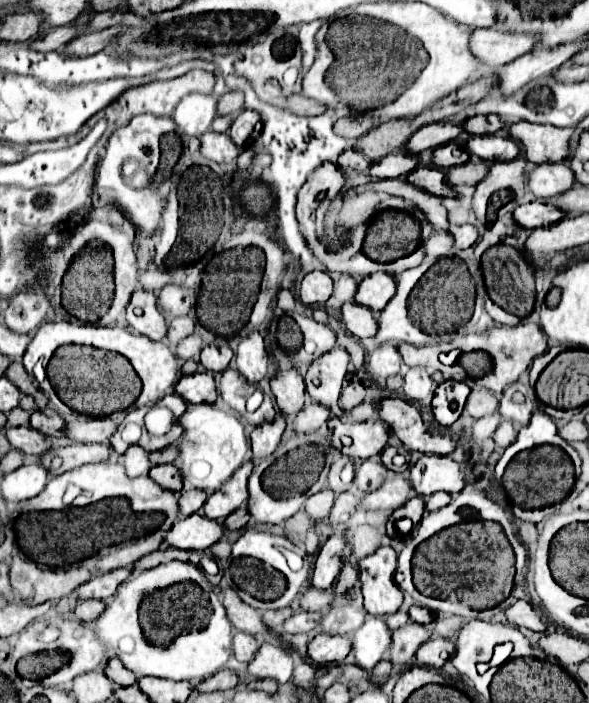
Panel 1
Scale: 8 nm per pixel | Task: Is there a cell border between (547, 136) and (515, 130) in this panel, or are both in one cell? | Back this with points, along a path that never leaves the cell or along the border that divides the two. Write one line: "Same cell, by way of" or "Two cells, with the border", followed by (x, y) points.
Same cell, by way of (531, 136)

